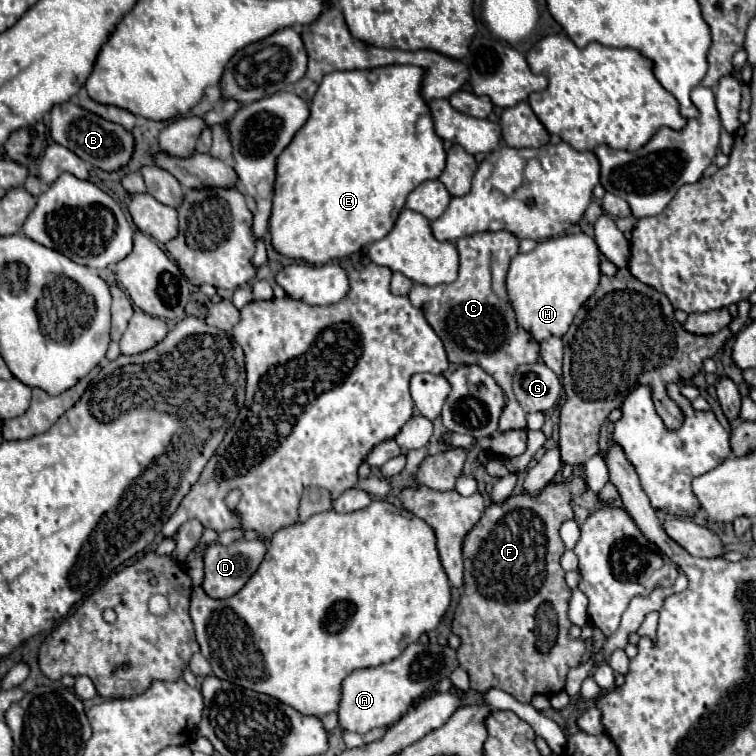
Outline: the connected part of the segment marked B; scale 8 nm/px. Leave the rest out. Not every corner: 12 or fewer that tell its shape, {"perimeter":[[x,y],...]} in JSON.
{"perimeter":[[74,103],[56,105],[50,135],[82,161],[118,171],[134,135]]}

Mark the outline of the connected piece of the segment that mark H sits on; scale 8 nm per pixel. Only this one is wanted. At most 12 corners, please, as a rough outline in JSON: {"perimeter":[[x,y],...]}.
{"perimeter":[[586,233],[518,253],[506,289],[536,341],[562,337],[600,283]]}

